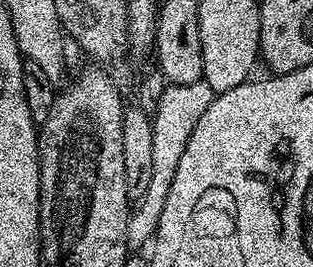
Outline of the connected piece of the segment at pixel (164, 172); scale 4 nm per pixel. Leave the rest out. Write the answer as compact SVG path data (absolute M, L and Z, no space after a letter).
M206 81L184 83L183 85L167 84L160 97L159 106L152 118L152 183L148 183L148 191L144 199L133 206L130 222L126 228L126 248L130 251L142 251L142 248L153 242L158 232L160 215L164 211L164 199L168 199L168 191L172 188L172 179L176 175L176 166L180 164L180 155L184 155L184 147L188 147L188 139L200 123L200 115L208 111L215 99L212 87Z

